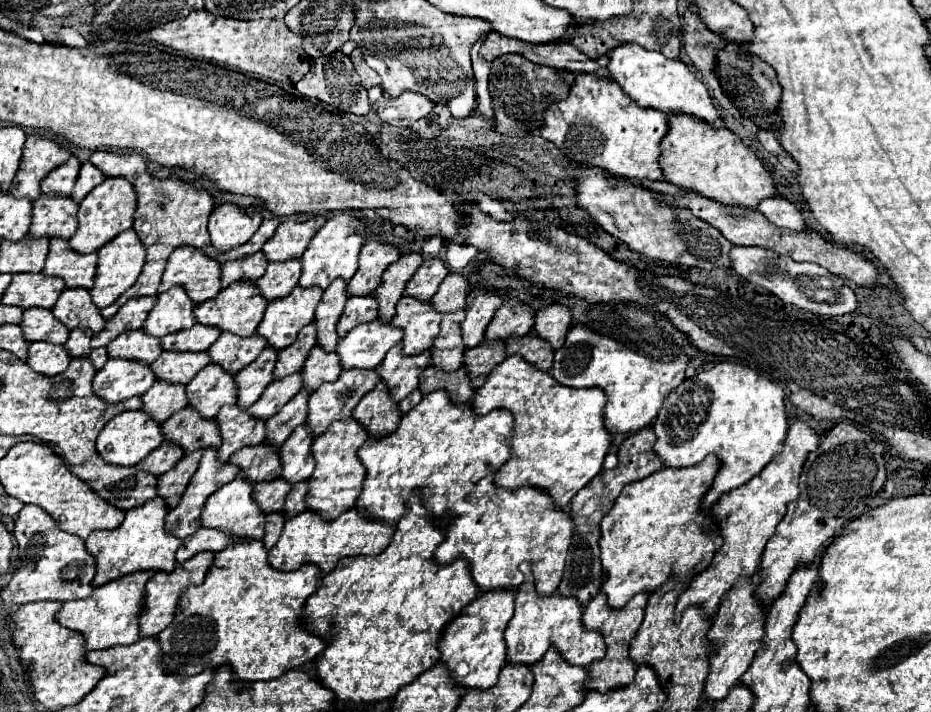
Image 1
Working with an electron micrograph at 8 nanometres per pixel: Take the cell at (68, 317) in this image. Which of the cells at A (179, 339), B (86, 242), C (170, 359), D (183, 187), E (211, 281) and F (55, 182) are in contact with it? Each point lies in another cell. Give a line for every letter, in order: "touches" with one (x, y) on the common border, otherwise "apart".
A: apart
B: apart
C: apart
D: touches (102, 315)
E: apart
F: apart

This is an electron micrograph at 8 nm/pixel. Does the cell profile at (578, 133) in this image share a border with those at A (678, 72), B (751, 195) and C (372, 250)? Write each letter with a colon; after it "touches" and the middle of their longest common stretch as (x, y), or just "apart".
A: touches (635, 101)
B: touches (660, 148)
C: apart

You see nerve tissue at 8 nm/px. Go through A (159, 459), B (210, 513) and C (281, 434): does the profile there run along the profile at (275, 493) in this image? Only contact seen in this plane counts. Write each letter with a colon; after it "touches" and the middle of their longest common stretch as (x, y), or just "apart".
A: apart
B: touches (257, 500)
C: apart

